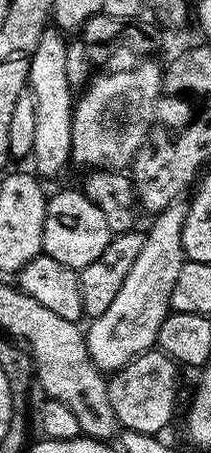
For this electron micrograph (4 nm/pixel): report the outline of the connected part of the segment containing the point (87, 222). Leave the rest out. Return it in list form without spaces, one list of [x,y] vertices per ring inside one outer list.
[[[81,190],[58,191],[47,198],[42,250],[45,254],[56,257],[60,265],[75,269],[92,265],[92,261],[104,253],[111,238],[112,233],[108,229],[108,221],[104,221],[104,213],[100,213],[100,209],[96,209],[96,205],[92,205],[92,201],[88,201]]]

